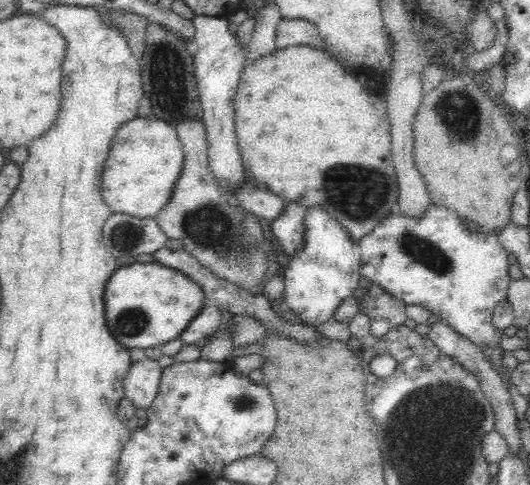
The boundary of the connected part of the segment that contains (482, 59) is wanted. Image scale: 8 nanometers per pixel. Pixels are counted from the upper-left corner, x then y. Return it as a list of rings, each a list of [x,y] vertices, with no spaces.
[[[499,19],[494,26],[499,30],[495,41],[491,43],[491,47],[487,47],[487,49],[479,52],[472,50],[464,51],[464,60],[466,60],[466,64],[471,71],[475,73],[488,71],[490,67],[495,67],[503,59],[509,39],[507,24],[504,19]]]

